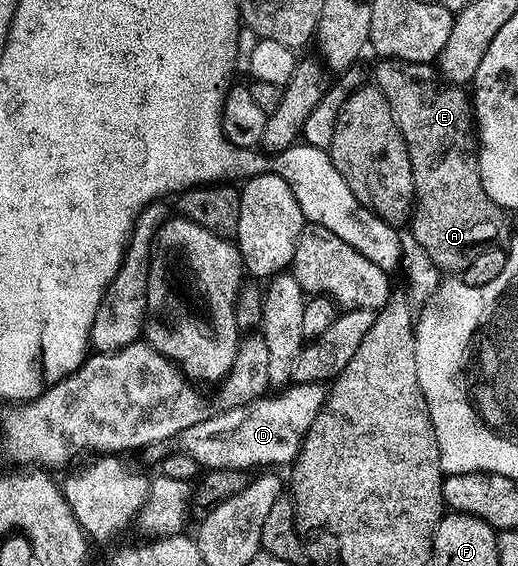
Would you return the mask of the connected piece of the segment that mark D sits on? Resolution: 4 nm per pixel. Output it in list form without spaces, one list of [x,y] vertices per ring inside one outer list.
[[[294,383],[275,395],[278,396],[266,395],[250,403],[209,414],[203,421],[194,423],[179,433],[176,438],[177,448],[191,455],[191,458],[205,470],[248,471],[256,465],[270,467],[291,464],[300,452],[305,434],[323,409],[326,391],[318,383]]]

